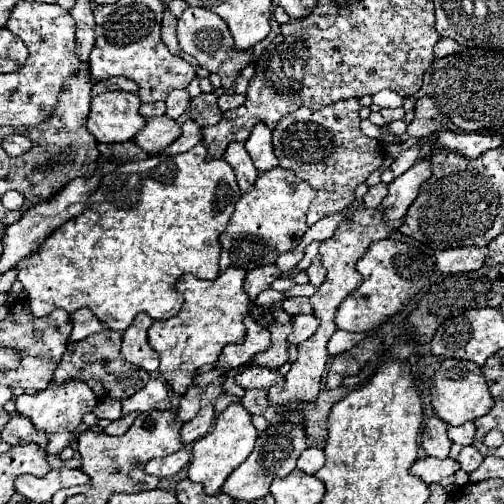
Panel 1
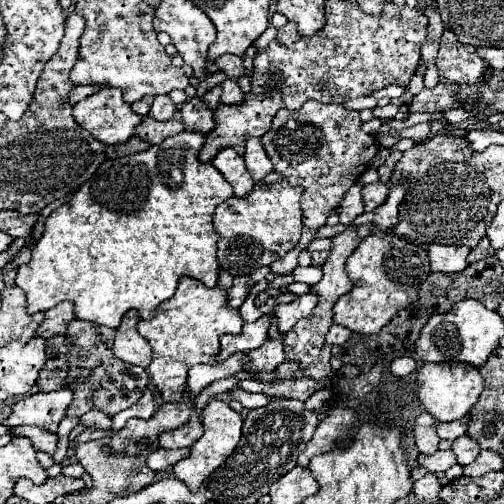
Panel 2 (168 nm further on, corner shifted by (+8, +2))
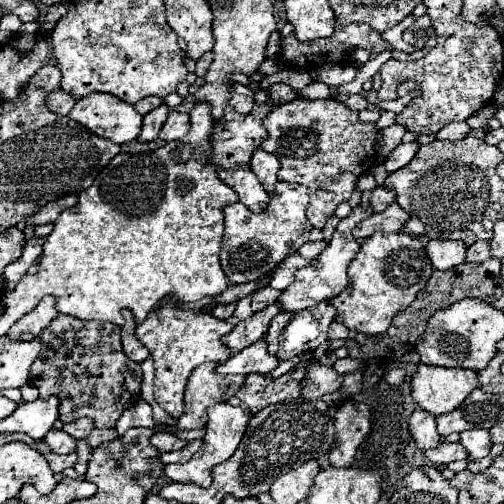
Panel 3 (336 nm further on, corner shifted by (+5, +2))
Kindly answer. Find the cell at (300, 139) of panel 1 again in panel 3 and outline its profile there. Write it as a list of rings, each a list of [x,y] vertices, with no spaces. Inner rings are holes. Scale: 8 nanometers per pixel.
[[[295,98],[291,102],[275,106],[263,120],[267,138],[261,148],[279,158],[279,180],[303,184],[309,188],[311,202],[307,206],[309,222],[315,228],[323,228],[335,208],[349,200],[359,176],[363,176],[375,164],[375,124],[361,122],[355,110],[349,110],[333,98],[305,100]]]

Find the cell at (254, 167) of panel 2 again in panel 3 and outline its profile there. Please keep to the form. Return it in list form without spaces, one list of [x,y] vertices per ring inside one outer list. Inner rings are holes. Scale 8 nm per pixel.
[[[261,148],[255,150],[253,158],[251,158],[251,170],[255,172],[255,176],[259,178],[259,182],[265,186],[265,190],[271,194],[277,182],[277,172],[279,172],[281,164],[275,156],[263,152]]]

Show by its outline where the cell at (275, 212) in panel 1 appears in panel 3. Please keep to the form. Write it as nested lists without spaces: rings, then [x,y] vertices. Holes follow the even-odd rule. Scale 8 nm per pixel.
[[[277,182],[269,206],[261,214],[247,210],[241,202],[225,206],[225,236],[221,242],[219,260],[231,284],[245,284],[269,274],[277,264],[281,264],[287,256],[295,254],[301,244],[309,240],[309,232],[313,230],[313,226],[305,214],[307,204],[307,188],[299,184]]]

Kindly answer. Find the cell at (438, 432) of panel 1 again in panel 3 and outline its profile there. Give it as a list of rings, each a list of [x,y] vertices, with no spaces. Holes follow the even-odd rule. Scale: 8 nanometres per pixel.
[[[415,410],[409,418],[409,432],[421,450],[431,450],[441,442],[435,416],[427,410]]]

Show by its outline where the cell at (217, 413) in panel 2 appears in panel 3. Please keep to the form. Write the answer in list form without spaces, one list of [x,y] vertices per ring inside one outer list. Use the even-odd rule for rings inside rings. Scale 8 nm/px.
[[[221,402],[221,404],[215,404],[207,410],[209,414],[209,420],[207,420],[207,426],[205,426],[205,436],[203,436],[203,444],[199,448],[199,452],[195,456],[191,456],[189,462],[185,464],[167,464],[165,466],[165,476],[173,482],[195,482],[199,486],[209,486],[211,484],[211,468],[215,464],[221,464],[225,460],[229,460],[233,456],[233,452],[237,450],[245,430],[247,430],[247,424],[249,424],[249,414],[243,412],[239,406],[229,406],[227,402]]]

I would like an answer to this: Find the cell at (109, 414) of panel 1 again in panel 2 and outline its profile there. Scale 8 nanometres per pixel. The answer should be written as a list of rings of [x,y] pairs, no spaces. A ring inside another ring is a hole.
[[[90,410],[80,418],[80,424],[88,426],[88,428],[112,428],[112,420],[106,412],[102,410]]]

